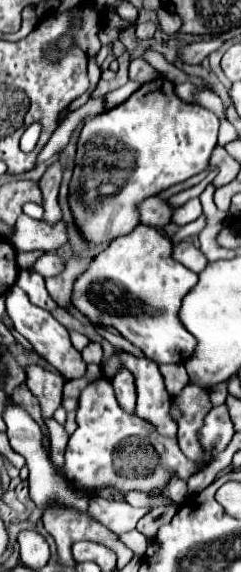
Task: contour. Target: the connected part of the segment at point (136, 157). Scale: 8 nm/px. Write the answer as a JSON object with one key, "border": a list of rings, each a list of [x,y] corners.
{"border":[[[167,78],[143,84],[123,104],[95,118],[89,118],[83,124],[77,140],[75,168],[69,184],[69,208],[73,214],[73,222],[85,242],[89,246],[99,246],[115,240],[117,236],[129,234],[139,224],[137,204],[141,204],[141,200],[157,196],[159,192],[185,182],[195,174],[201,174],[209,166],[211,152],[217,144],[217,130],[217,116],[199,104],[187,104],[179,100],[175,96],[173,84]]]}

